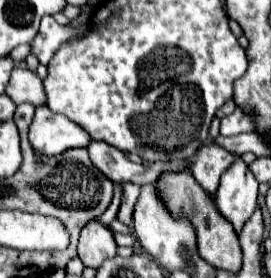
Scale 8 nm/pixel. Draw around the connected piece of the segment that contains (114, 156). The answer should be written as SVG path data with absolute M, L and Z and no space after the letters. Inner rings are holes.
M94 140L88 144L88 152L96 168L112 178L112 182L132 182L138 186L152 184L164 170L178 170L186 168L186 162L180 164L156 164L152 168L144 168L142 164L134 164L126 158L126 154L114 146L108 146L106 142Z

